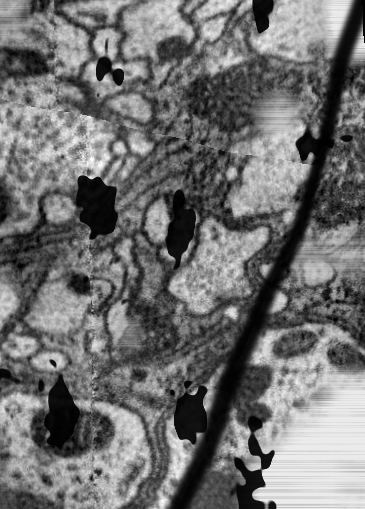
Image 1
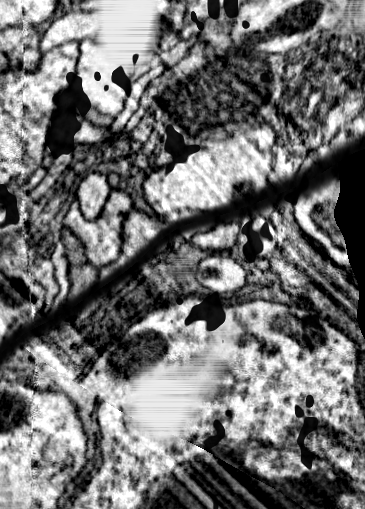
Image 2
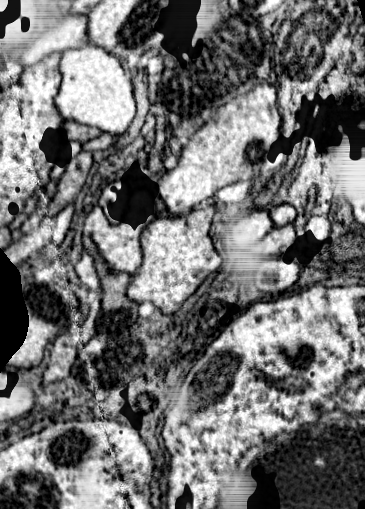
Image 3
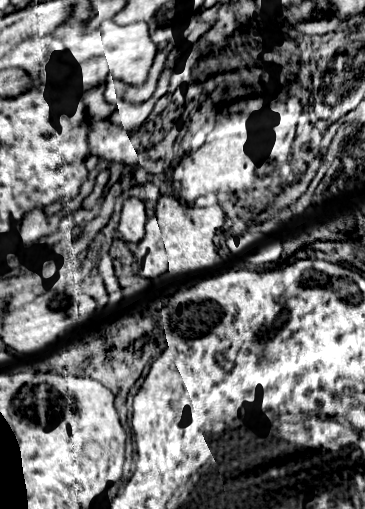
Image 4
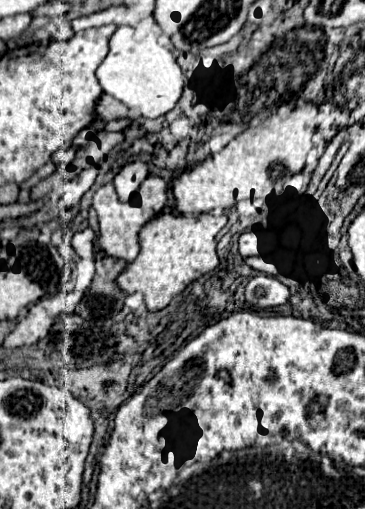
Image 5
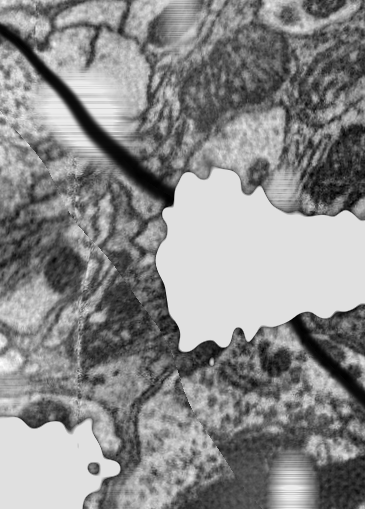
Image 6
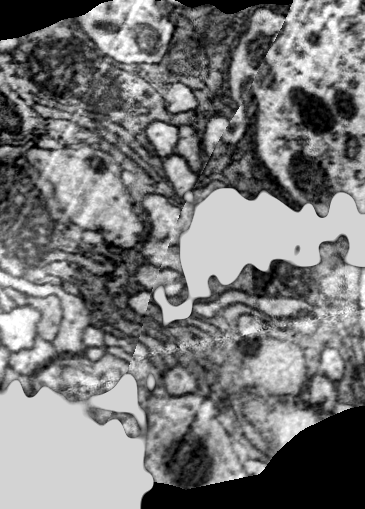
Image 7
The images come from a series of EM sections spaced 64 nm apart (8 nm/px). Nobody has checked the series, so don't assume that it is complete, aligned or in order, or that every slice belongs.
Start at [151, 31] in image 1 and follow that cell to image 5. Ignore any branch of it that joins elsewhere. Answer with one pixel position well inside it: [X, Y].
[210, 6]

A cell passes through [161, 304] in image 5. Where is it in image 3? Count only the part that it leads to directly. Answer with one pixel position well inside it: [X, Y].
[178, 253]

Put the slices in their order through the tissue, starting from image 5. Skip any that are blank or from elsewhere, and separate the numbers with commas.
5, 3, 6, 2, 4, 7, 1

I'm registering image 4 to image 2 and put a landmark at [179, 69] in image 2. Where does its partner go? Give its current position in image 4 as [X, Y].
[214, 33]

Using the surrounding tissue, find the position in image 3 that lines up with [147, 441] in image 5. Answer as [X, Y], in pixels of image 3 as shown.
[200, 444]

